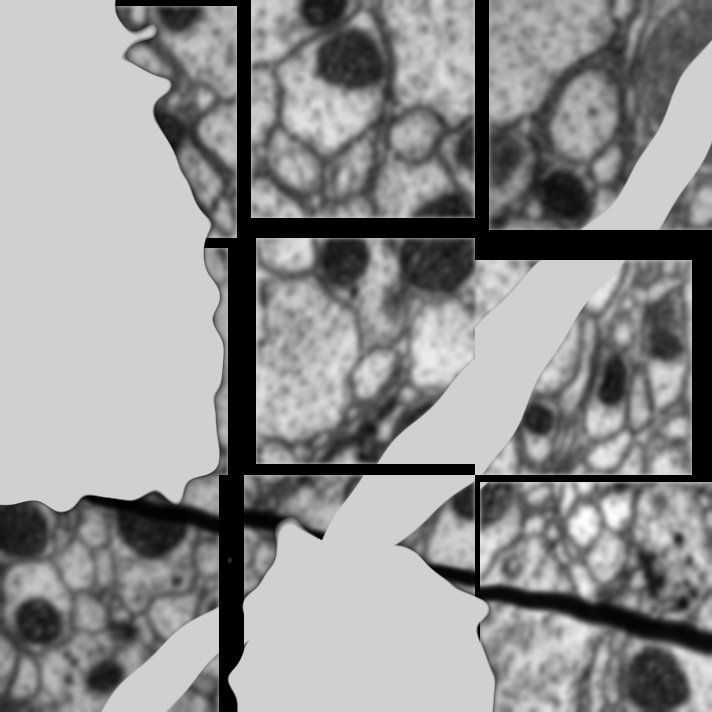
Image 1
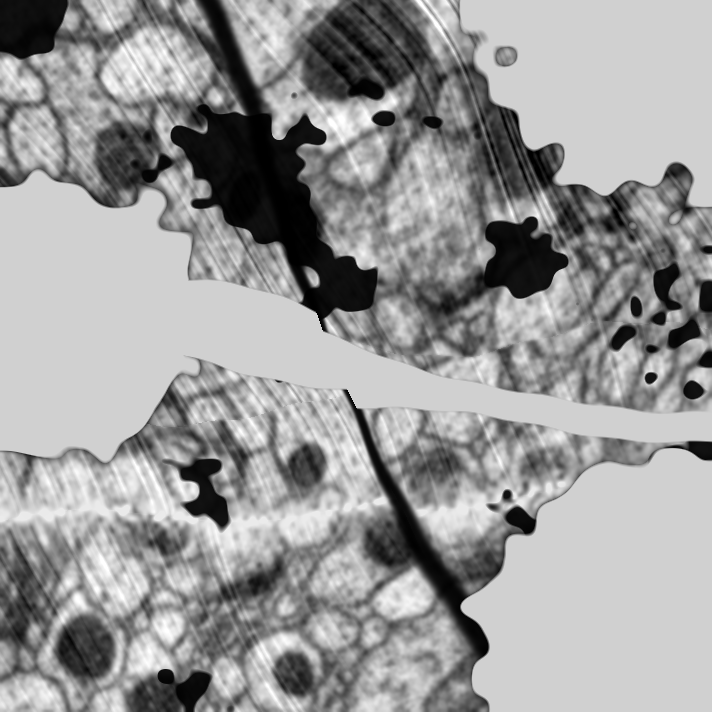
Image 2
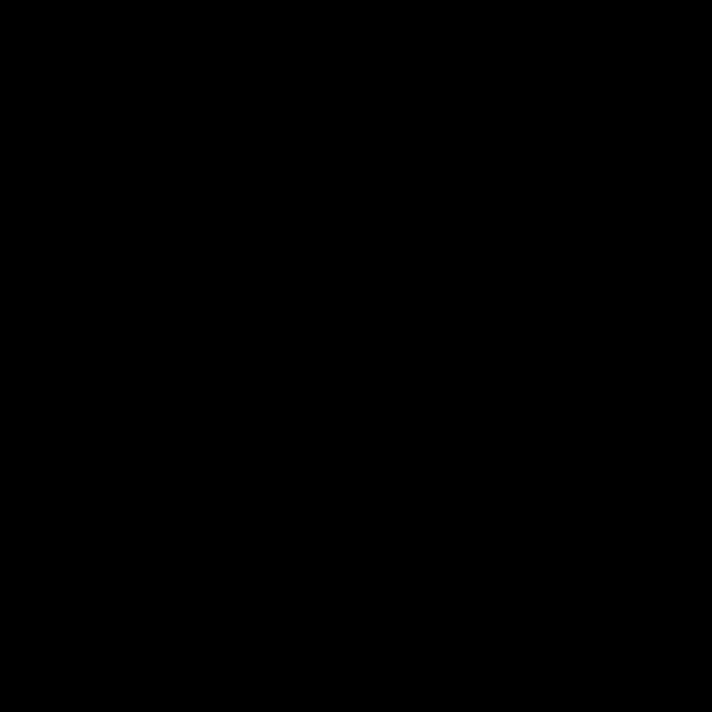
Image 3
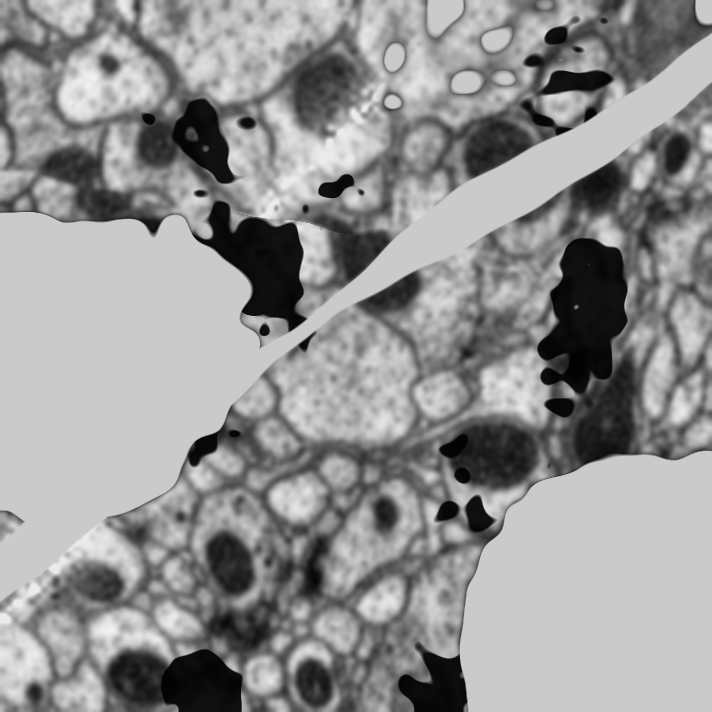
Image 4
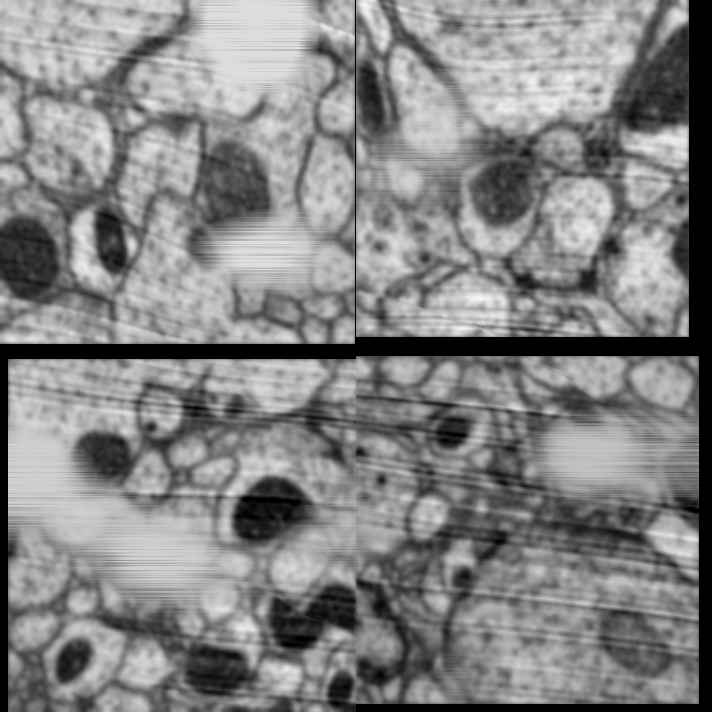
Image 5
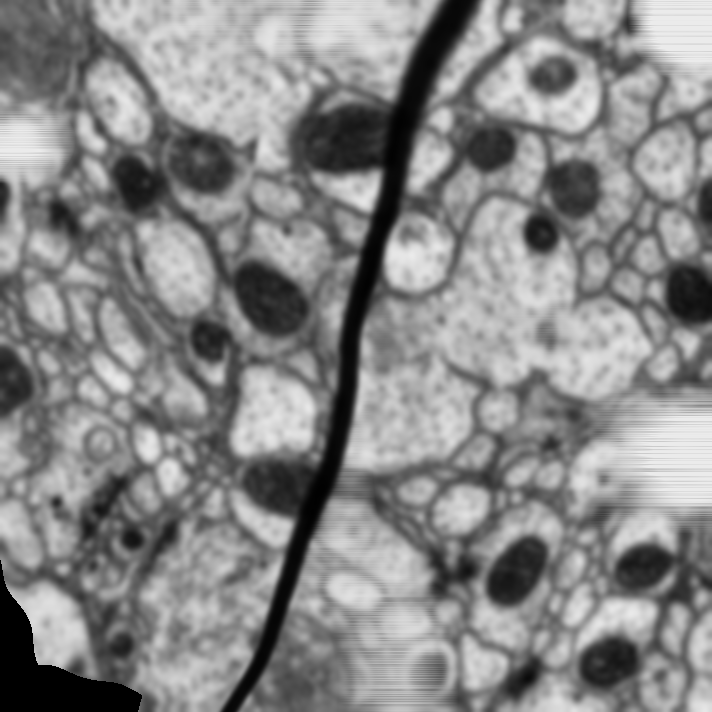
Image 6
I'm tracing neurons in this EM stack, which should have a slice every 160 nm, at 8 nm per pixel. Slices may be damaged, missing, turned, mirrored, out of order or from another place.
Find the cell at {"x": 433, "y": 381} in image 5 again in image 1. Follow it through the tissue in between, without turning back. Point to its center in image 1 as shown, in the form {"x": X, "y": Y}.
{"x": 617, "y": 506}

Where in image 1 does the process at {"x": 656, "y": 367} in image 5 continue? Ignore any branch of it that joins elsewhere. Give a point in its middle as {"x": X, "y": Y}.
{"x": 371, "y": 375}

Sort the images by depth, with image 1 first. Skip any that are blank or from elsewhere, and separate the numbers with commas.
1, 6, 4, 2, 5

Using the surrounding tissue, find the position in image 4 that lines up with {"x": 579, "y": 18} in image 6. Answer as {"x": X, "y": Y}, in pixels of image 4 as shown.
{"x": 74, "y": 8}

